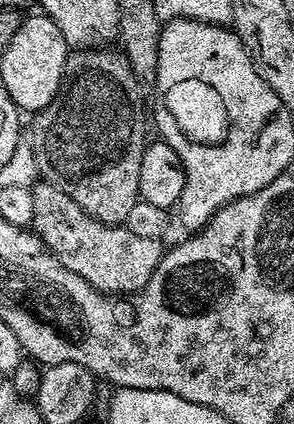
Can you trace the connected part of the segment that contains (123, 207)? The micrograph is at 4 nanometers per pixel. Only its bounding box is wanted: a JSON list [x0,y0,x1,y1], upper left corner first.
[31,47,147,225]

